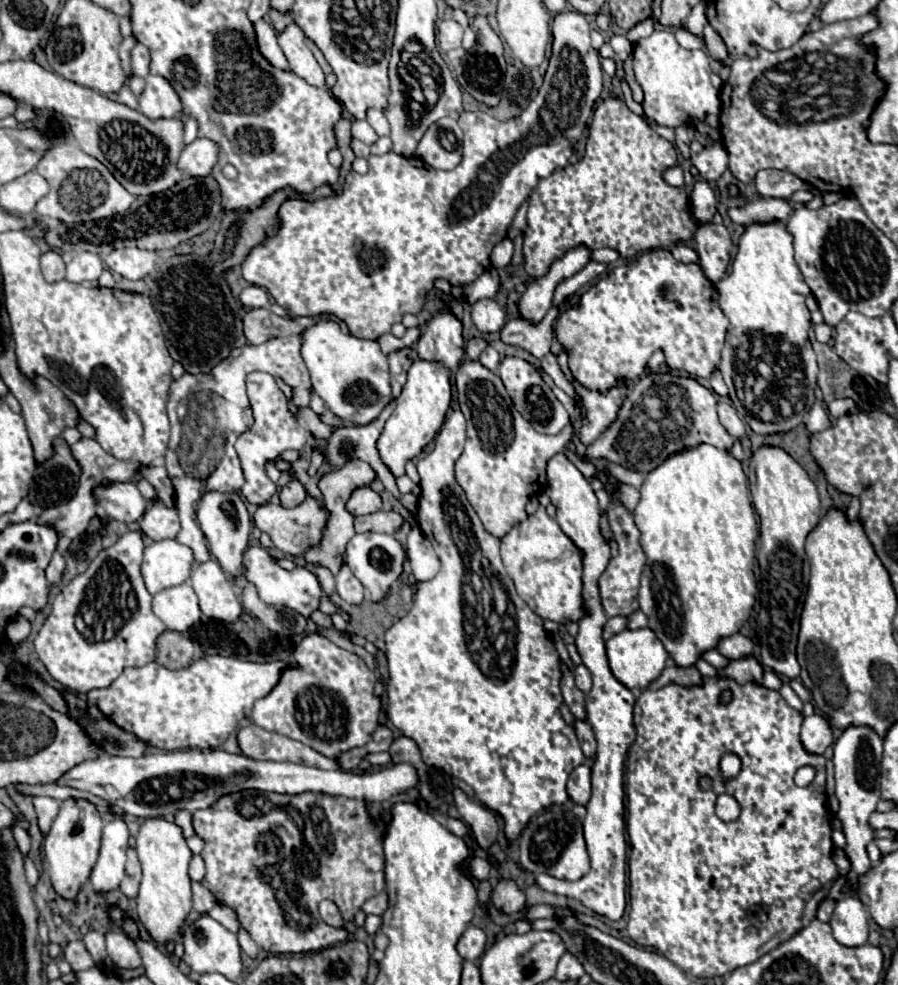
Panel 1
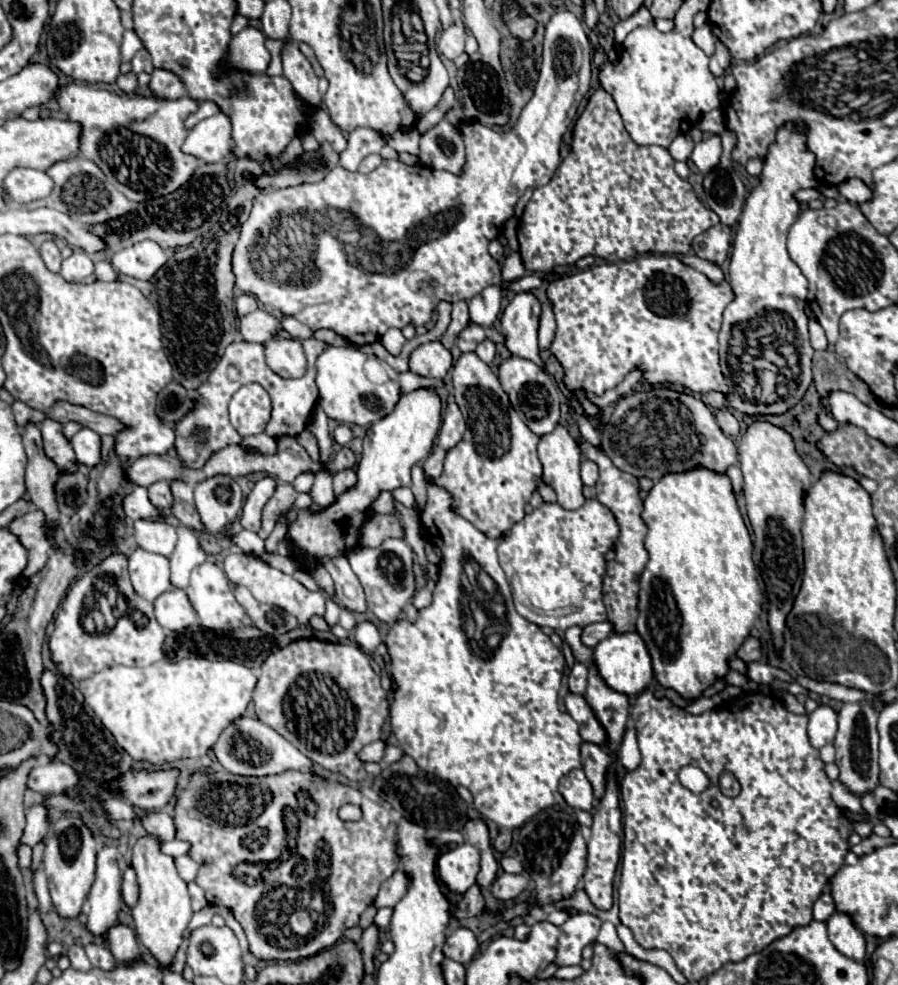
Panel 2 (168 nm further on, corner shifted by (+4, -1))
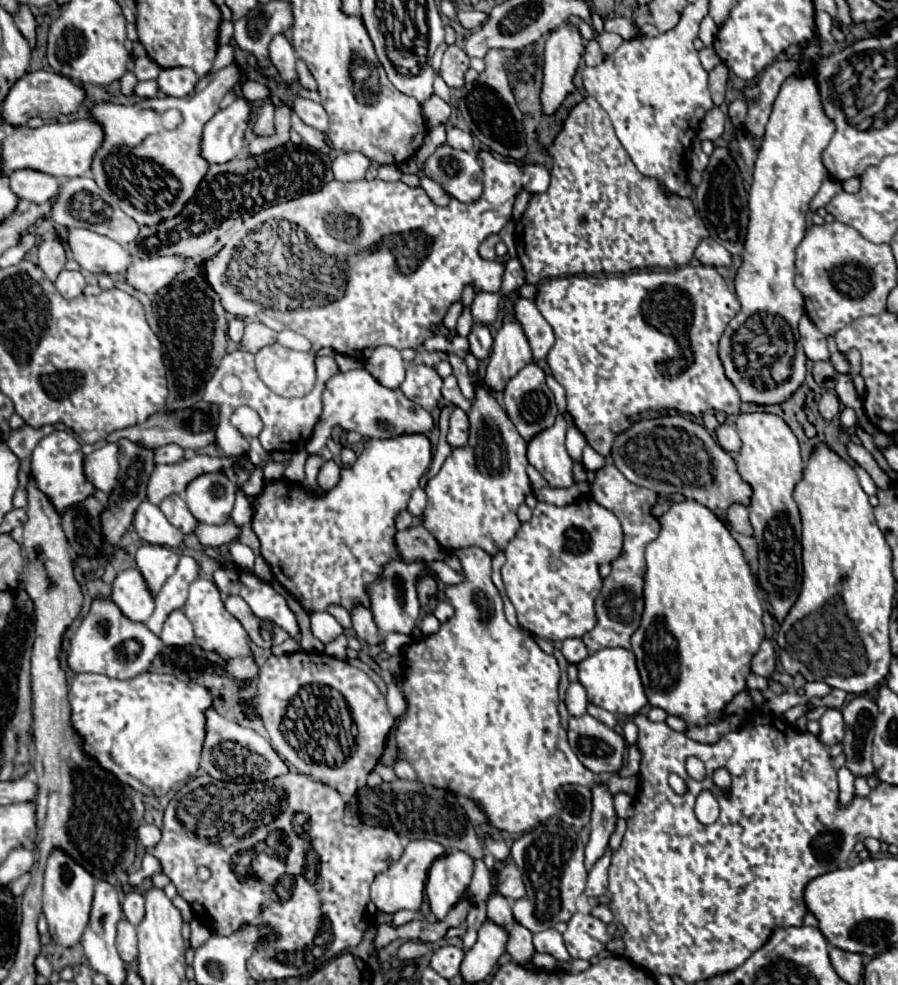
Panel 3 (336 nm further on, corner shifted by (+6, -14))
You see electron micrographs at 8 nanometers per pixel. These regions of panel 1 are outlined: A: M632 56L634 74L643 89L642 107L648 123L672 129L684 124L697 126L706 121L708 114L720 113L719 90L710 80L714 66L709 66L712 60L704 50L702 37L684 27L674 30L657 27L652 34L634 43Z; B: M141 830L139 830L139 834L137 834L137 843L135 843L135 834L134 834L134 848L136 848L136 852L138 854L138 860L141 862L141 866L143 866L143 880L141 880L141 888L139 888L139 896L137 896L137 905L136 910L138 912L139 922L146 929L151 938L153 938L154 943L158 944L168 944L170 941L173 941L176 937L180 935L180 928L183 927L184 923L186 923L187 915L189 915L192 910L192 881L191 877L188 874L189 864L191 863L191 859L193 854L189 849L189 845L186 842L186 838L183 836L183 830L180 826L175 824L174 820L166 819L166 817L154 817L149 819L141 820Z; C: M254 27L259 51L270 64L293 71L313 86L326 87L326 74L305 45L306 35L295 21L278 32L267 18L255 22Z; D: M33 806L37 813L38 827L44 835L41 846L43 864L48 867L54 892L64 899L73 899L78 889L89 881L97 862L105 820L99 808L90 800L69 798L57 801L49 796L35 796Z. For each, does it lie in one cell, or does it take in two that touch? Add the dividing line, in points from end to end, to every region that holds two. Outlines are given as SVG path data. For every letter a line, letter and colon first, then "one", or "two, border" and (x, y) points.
A: two, border (673, 30), (674, 38), (683, 47), (703, 49)
B: one
C: two, border (277, 32), (277, 43), (290, 69)
D: two, border (60, 801), (56, 816), (50, 823), (50, 827), (45, 832), (45, 835)

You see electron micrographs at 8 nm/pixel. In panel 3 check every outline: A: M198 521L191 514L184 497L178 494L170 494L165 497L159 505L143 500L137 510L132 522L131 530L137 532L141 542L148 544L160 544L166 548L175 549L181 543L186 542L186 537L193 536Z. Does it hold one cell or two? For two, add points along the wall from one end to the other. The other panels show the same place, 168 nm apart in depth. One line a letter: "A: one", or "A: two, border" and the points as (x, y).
A: two, border (158, 505), (157, 507), (164, 516), (186, 536)

